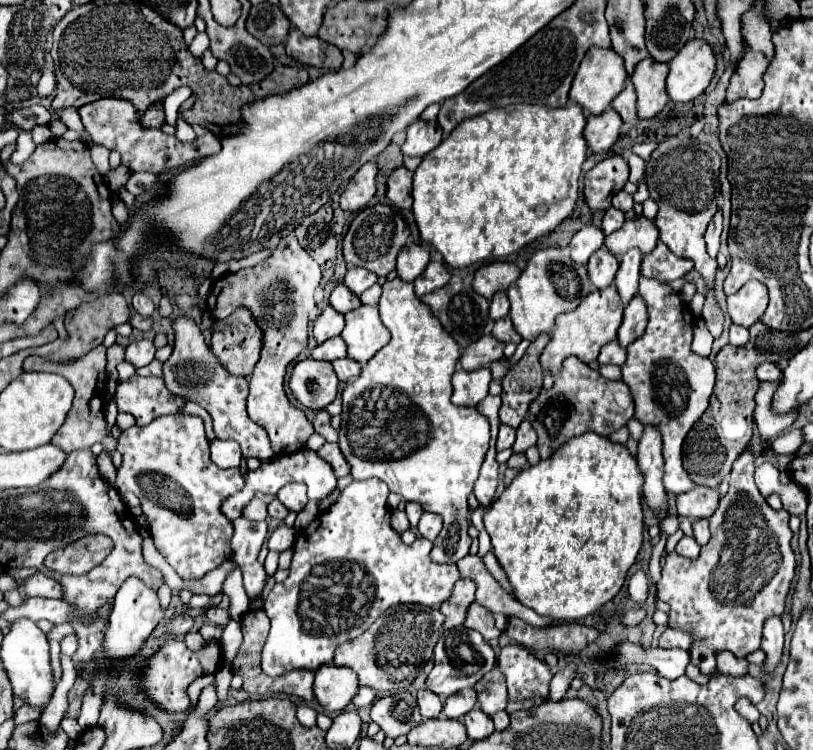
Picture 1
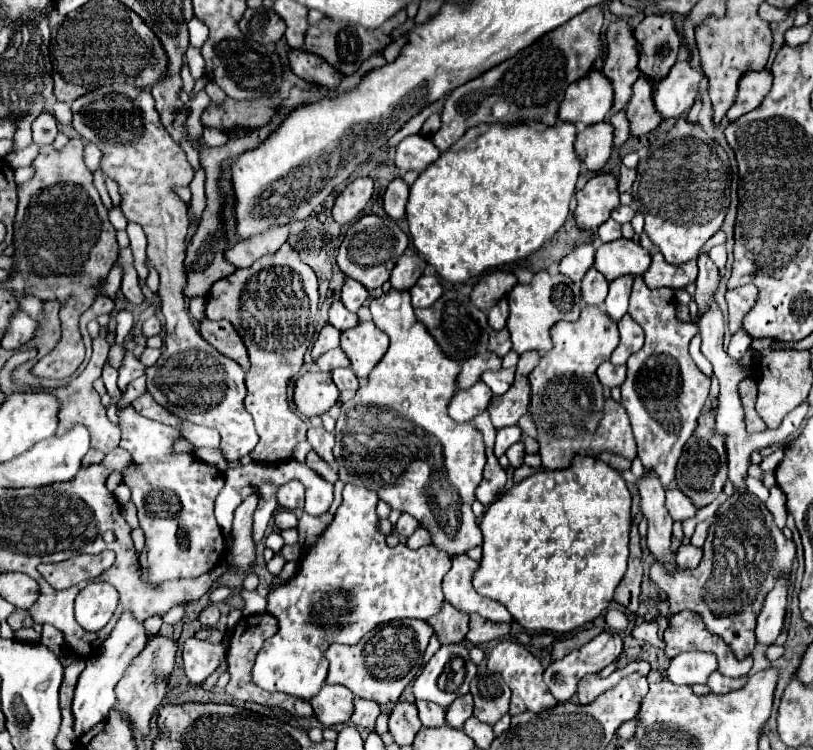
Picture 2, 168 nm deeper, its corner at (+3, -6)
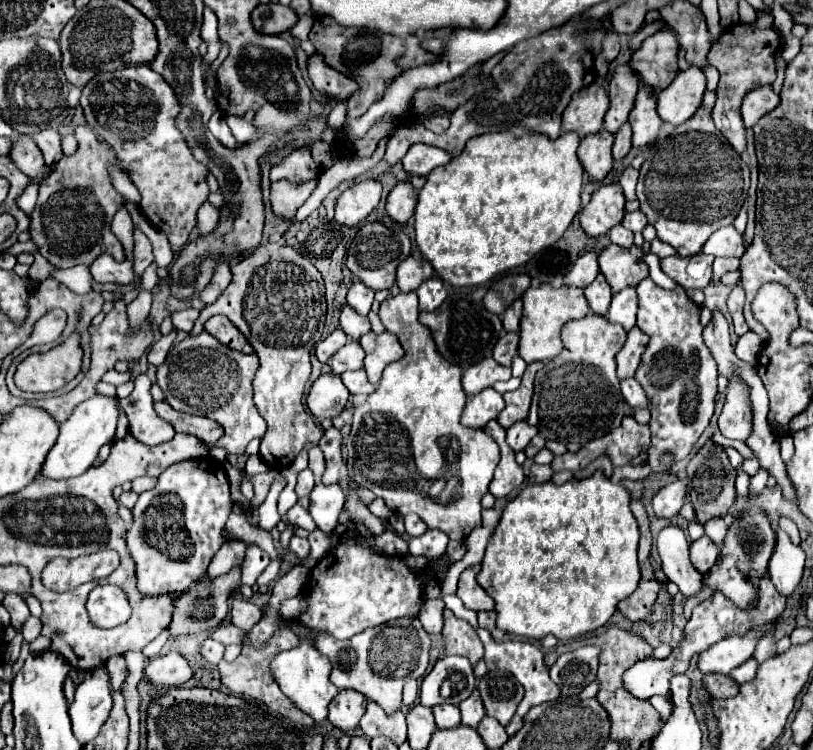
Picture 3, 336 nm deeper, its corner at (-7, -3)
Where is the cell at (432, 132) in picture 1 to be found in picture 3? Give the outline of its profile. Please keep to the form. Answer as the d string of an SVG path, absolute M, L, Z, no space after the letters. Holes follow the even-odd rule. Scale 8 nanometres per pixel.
M415 143L403 157L403 169L409 175L427 177L435 167L447 165L449 161L451 161L451 157L443 149L437 149L437 147L425 145L425 143Z

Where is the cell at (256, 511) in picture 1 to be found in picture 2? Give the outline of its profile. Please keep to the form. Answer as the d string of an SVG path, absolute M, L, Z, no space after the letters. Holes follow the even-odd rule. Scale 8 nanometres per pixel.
M251 494L237 510L231 530L232 543L229 547L226 559L231 562L233 568L247 570L249 564L256 559L257 544L251 540L251 524L253 524L253 512L257 508L259 496Z

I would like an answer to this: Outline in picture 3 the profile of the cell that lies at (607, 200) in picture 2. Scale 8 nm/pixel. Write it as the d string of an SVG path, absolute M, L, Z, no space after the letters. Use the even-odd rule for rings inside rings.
M617 183L599 187L591 201L585 205L585 209L579 213L581 227L589 237L601 237L613 225L619 225L623 221L623 203L625 195Z

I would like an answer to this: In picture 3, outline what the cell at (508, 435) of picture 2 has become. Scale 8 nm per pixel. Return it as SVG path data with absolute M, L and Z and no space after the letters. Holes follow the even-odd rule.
M519 421L507 429L507 443L511 445L513 451L523 451L535 435L537 429L533 429L533 425L529 425L527 421Z

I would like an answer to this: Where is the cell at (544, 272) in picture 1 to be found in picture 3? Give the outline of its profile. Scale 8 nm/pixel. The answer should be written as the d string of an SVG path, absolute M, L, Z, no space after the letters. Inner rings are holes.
M541 285L537 289L529 287L523 293L523 317L521 317L521 341L519 341L519 355L523 357L525 363L533 363L533 361L549 361L553 357L557 357L563 349L561 343L561 327L567 321L573 319L581 319L591 311L591 307L587 305L587 299L583 295L583 289L579 287L559 287L553 289L551 285Z

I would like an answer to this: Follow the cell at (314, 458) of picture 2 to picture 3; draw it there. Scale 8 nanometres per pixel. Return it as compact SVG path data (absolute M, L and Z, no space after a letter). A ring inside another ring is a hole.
M319 447L309 449L309 469L315 473L317 479L321 479L321 473L325 471L325 459L323 459L323 453Z

